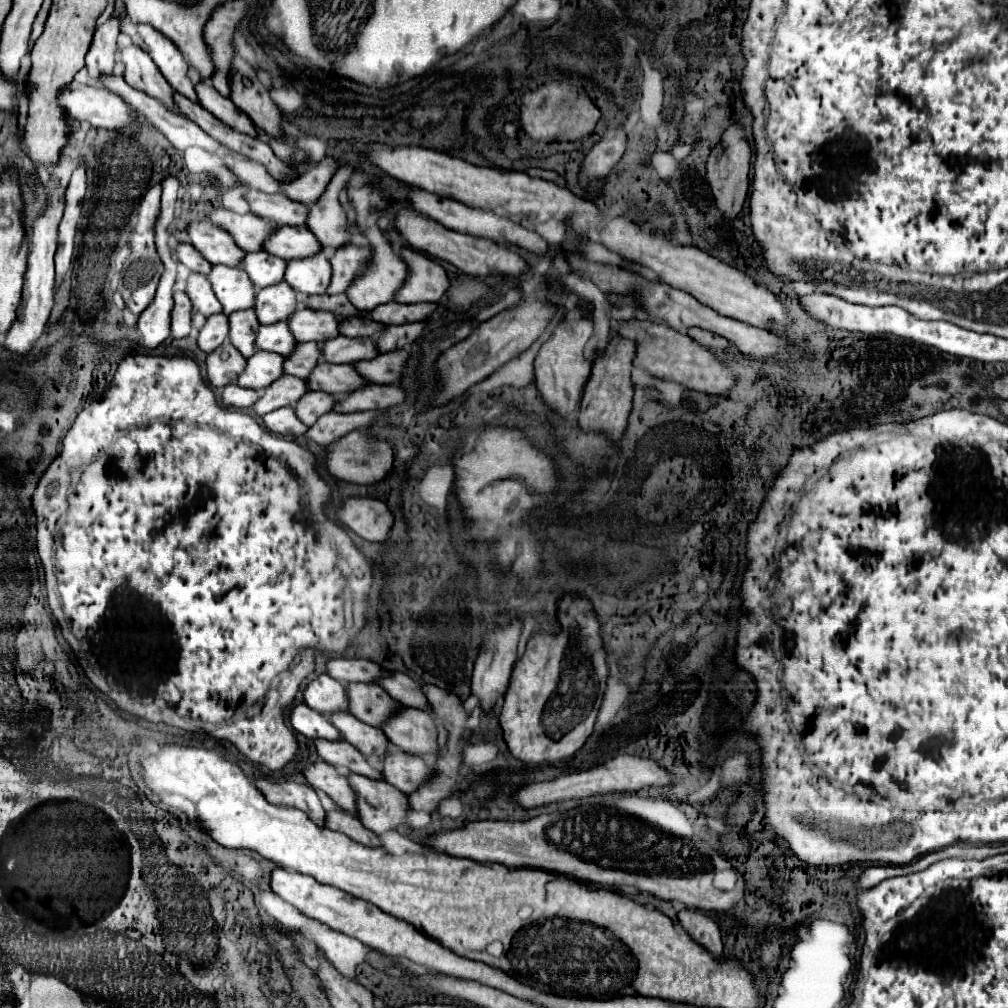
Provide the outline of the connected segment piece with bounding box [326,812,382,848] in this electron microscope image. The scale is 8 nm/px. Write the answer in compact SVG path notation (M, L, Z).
M328 812L326 816L326 828L334 830L334 832L340 832L340 834L346 834L348 838L352 838L354 842L360 842L364 846L372 846L372 848L380 848L380 840L378 836L368 830L360 820L358 816L352 816L348 812Z

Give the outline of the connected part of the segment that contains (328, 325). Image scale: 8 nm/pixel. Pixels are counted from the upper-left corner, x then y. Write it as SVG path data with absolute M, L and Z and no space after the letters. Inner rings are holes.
M310 308L296 310L296 314L288 320L290 330L298 342L326 342L328 338L340 336L340 320L334 314L318 312Z

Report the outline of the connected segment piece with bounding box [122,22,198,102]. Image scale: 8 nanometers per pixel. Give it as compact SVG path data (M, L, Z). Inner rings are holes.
M130 22L128 26L122 26L122 32L128 34L132 42L140 46L146 54L150 54L154 64L160 68L162 76L170 82L170 86L176 92L184 94L186 98L192 98L192 102L198 102L194 84L188 78L188 62L174 46L174 42L168 42L164 34L160 34L156 28L148 24Z

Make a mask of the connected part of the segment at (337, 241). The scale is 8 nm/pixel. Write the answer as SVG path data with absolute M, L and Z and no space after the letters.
M350 164L342 166L332 178L332 182L328 184L326 192L320 196L320 200L310 206L306 226L316 234L316 238L324 248L344 246L344 242L350 240L348 218L346 218L346 212L342 210L338 196L346 188L346 182L354 174L354 170L356 168Z

